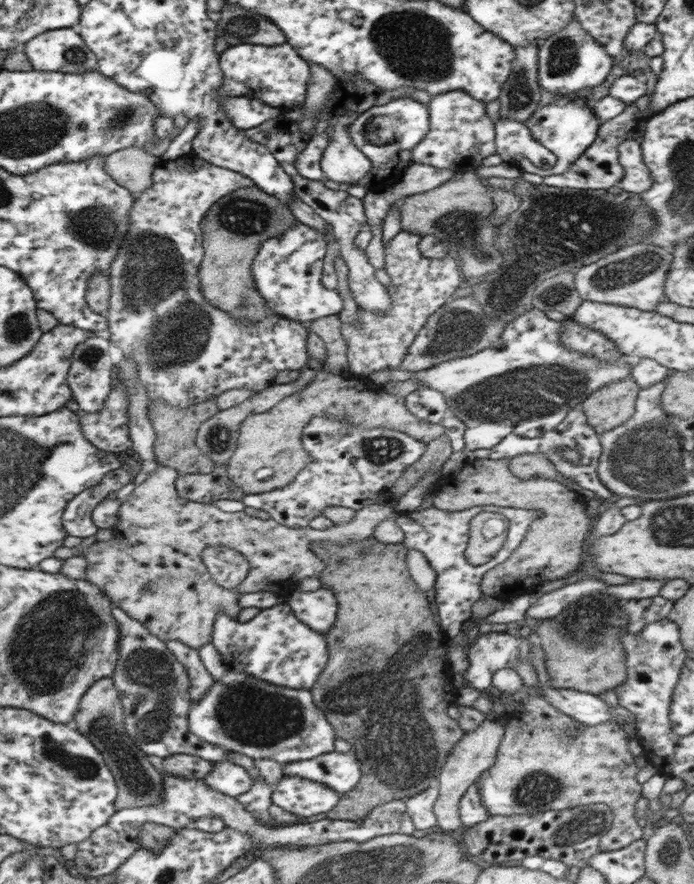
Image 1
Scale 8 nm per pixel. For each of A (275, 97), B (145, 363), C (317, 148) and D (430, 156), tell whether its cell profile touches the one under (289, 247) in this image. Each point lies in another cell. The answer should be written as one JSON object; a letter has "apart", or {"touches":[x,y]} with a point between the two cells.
{"A":"apart","B":{"touches":[290,319]},"C":"apart","D":"apart"}

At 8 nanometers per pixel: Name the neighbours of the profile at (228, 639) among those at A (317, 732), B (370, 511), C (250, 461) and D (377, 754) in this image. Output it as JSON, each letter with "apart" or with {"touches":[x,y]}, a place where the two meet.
{"A":{"touches":[265,681]},"B":{"touches":[214,619]},"C":"apart","D":{"touches":[325,662]}}

